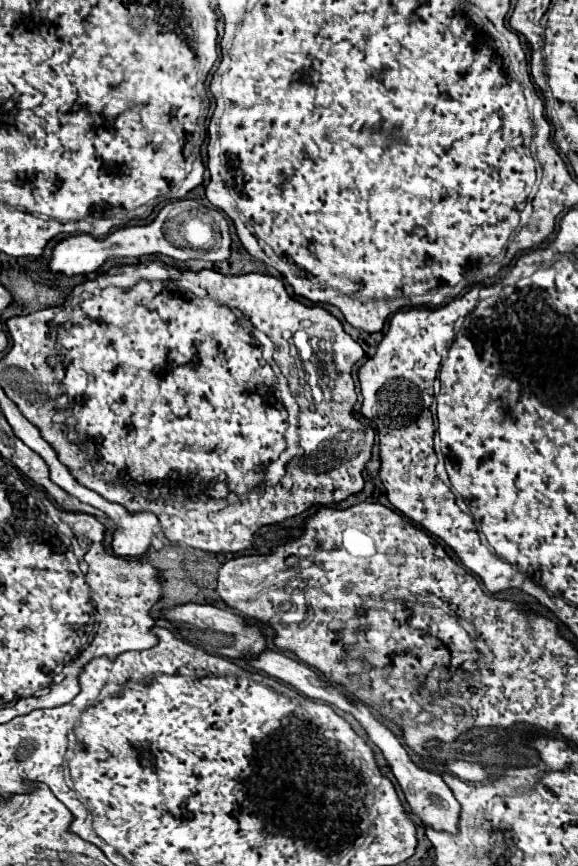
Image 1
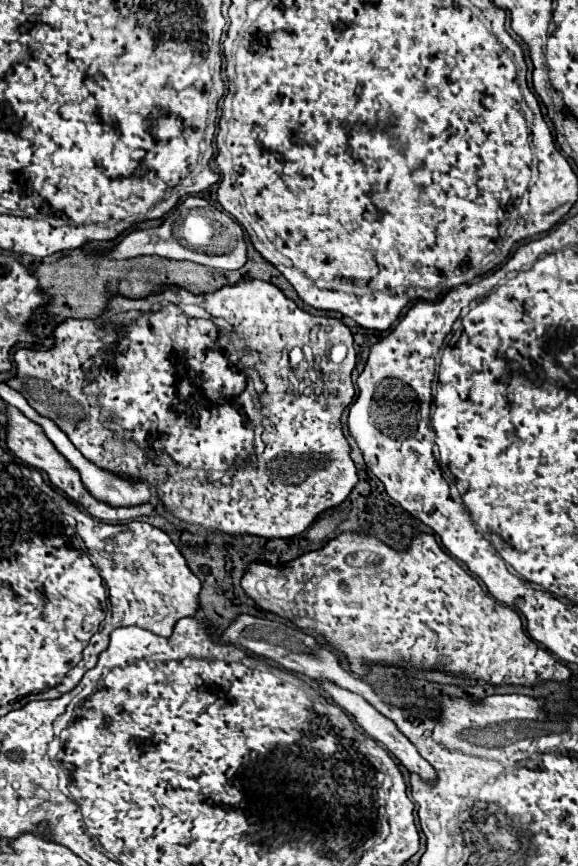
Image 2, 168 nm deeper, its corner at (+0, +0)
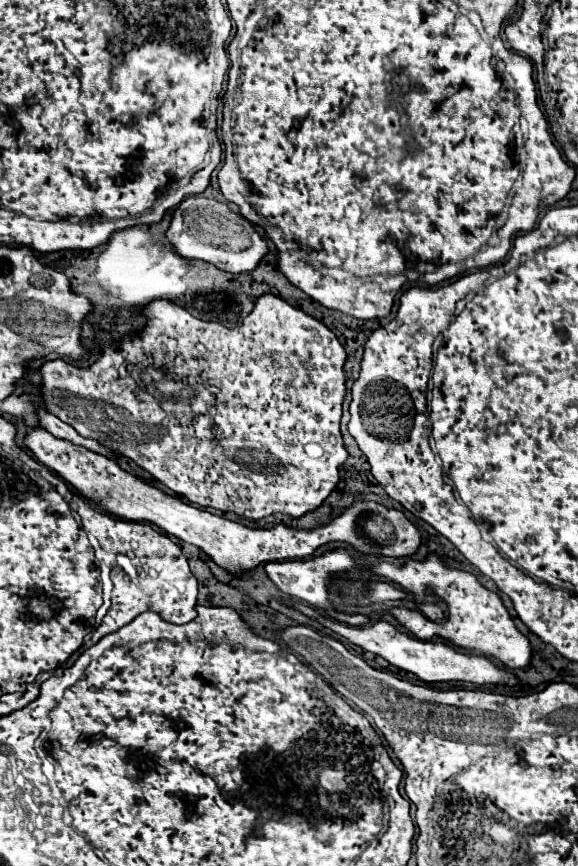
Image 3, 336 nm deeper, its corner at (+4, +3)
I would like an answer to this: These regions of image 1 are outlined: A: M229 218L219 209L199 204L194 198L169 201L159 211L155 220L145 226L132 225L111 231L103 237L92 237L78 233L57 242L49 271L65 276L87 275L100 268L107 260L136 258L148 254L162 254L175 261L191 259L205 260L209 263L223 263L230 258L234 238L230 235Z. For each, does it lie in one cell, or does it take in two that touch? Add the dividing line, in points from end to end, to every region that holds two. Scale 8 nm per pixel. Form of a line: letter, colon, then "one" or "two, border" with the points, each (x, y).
A: one

